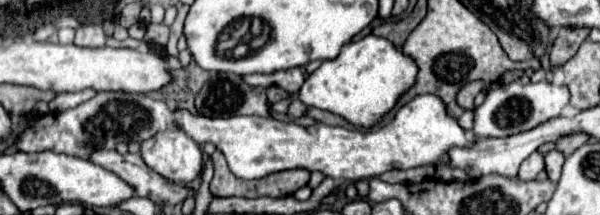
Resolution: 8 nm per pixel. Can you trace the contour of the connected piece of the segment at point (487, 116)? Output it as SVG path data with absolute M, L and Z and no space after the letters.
M512 82L502 84L496 90L490 90L480 106L474 108L474 128L472 134L478 136L512 136L524 130L530 130L554 116L560 116L562 108L568 104L570 94L566 86L556 86L550 82Z

